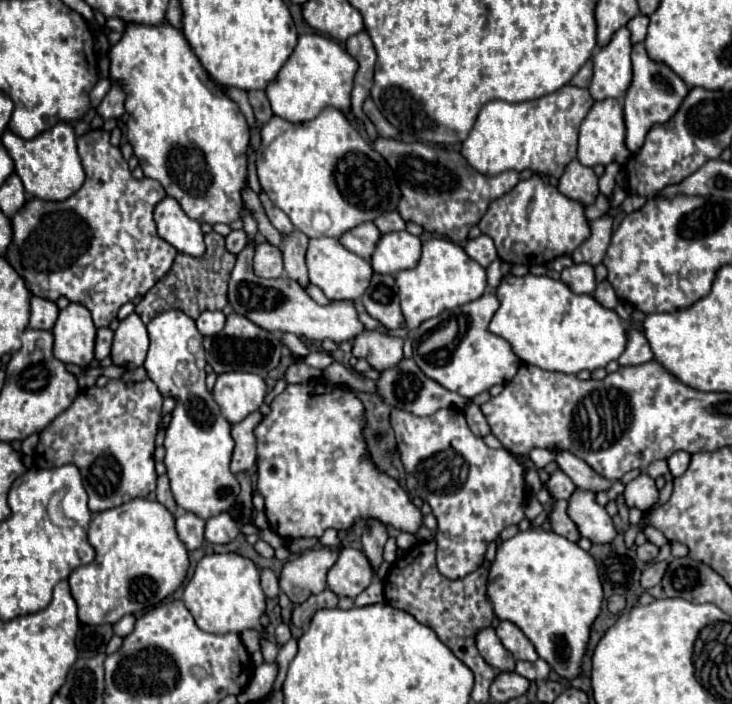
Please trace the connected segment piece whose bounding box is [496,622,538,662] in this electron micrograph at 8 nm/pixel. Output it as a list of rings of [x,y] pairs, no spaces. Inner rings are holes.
[[[500,622],[500,626],[496,628],[498,638],[502,640],[502,644],[512,652],[512,656],[516,660],[528,660],[528,662],[536,662],[538,654],[532,646],[532,642],[524,636],[524,632],[514,626],[512,622]]]

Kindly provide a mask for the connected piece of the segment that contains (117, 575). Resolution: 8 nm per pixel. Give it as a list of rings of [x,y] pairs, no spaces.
[[[134,498],[128,504],[96,514],[88,528],[88,542],[96,550],[94,562],[76,568],[68,578],[82,624],[116,624],[126,614],[136,614],[160,604],[184,582],[190,566],[188,552],[174,528],[174,516],[160,502],[146,498]]]

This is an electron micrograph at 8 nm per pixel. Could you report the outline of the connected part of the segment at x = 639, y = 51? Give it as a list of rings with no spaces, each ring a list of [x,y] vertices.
[[[638,42],[632,46],[632,84],[624,94],[624,124],[626,124],[626,146],[630,152],[636,152],[646,132],[656,122],[666,122],[682,104],[684,96],[688,94],[688,86],[680,76],[676,76],[668,66],[656,64],[648,58],[644,44]]]

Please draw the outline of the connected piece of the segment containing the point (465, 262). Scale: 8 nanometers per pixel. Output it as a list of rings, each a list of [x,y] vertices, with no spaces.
[[[430,238],[422,244],[420,260],[410,270],[400,270],[396,274],[396,286],[400,296],[400,308],[406,318],[404,330],[418,328],[424,320],[438,316],[442,310],[450,310],[480,298],[488,284],[486,284],[486,270],[468,258],[462,246],[454,244],[446,238]]]

